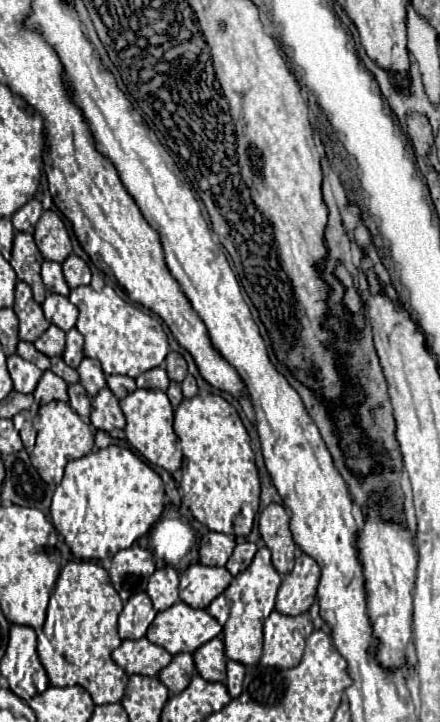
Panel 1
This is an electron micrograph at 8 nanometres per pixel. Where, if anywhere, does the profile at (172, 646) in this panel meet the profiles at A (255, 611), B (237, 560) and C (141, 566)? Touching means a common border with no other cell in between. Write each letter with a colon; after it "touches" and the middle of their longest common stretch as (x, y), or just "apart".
A: touches (216, 620)
B: apart
C: apart

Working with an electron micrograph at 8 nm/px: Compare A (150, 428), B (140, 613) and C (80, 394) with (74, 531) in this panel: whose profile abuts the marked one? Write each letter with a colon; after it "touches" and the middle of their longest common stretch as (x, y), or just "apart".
A: touches (144, 459)
B: apart
C: apart

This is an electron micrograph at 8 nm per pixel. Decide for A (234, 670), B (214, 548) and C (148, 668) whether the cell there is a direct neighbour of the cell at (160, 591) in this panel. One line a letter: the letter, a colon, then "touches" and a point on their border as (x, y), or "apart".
A: apart
B: apart
C: apart

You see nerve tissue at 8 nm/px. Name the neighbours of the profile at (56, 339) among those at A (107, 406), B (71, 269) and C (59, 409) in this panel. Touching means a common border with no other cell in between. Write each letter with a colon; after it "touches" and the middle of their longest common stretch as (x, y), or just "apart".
A: apart
B: apart
C: apart

